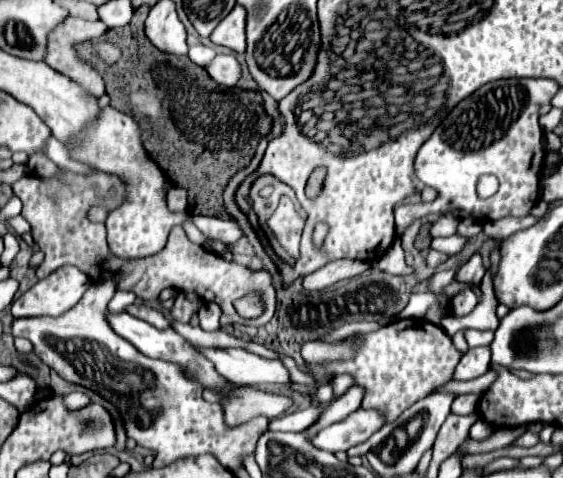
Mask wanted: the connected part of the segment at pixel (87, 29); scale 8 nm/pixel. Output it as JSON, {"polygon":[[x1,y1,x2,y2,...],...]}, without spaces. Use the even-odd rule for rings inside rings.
{"polygon":[[71,17,49,31,47,53,45,53,43,61,49,67,53,67,57,73,69,77,71,81,75,81,79,85,83,85,81,77,97,79,99,73,77,57,73,43,91,41,93,37,99,39,105,35,105,31,107,31,107,27,103,27,103,23,99,23,99,21,85,21,85,19]]}

